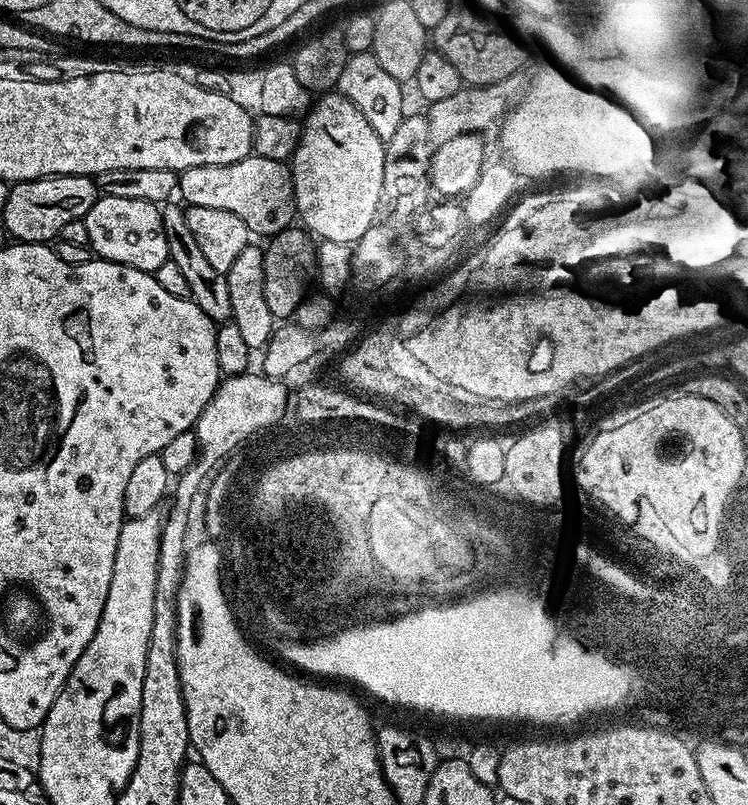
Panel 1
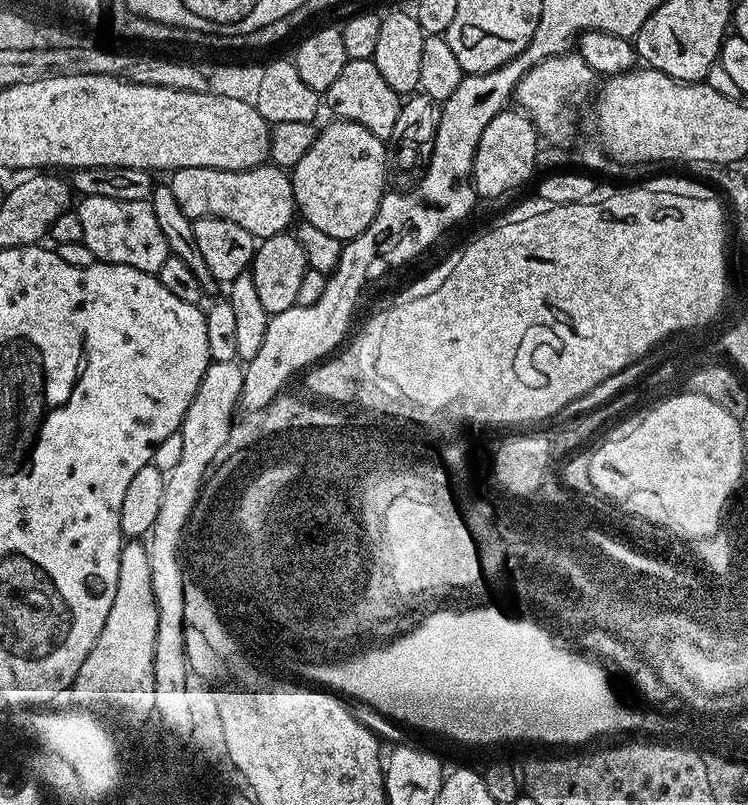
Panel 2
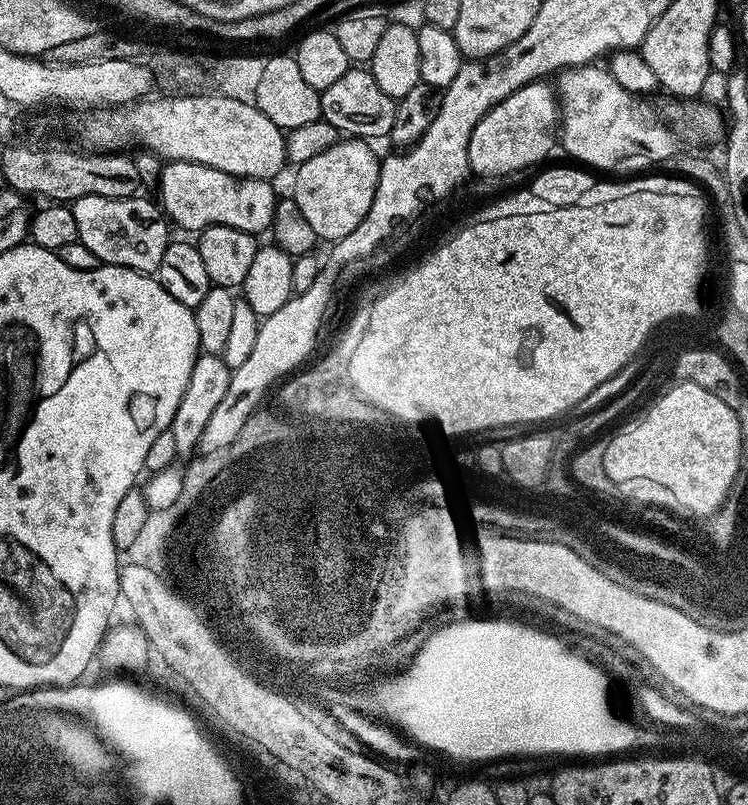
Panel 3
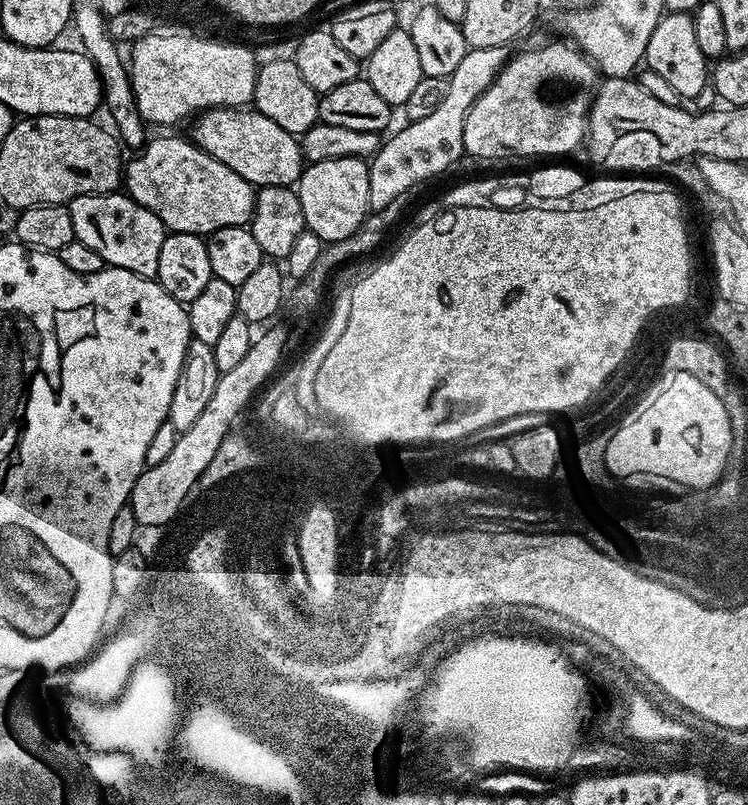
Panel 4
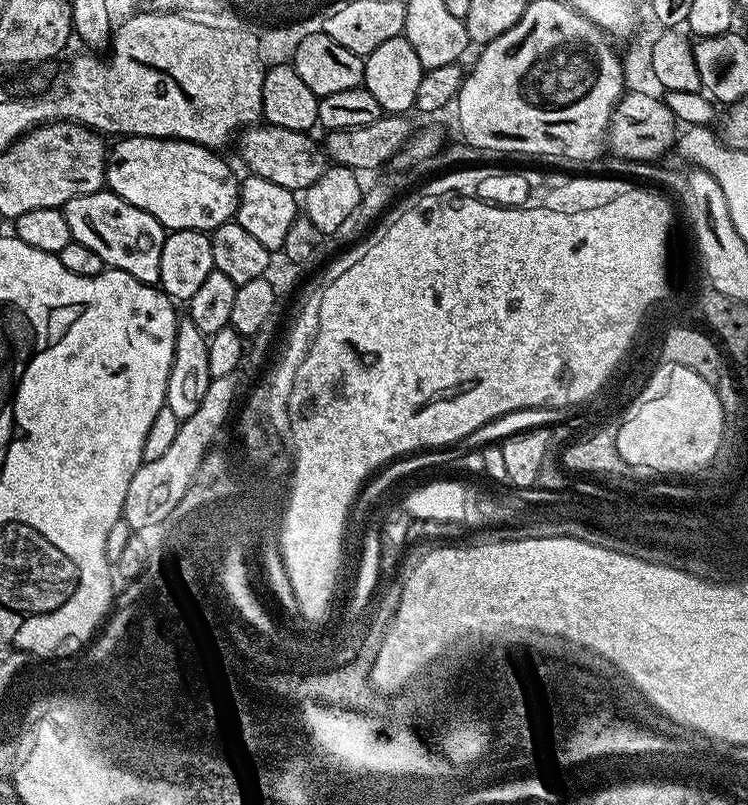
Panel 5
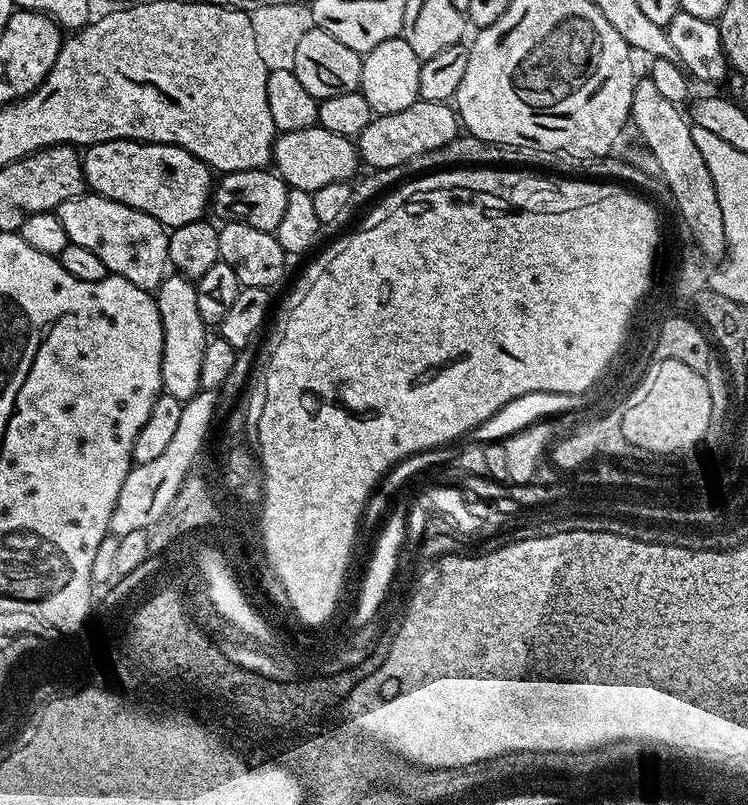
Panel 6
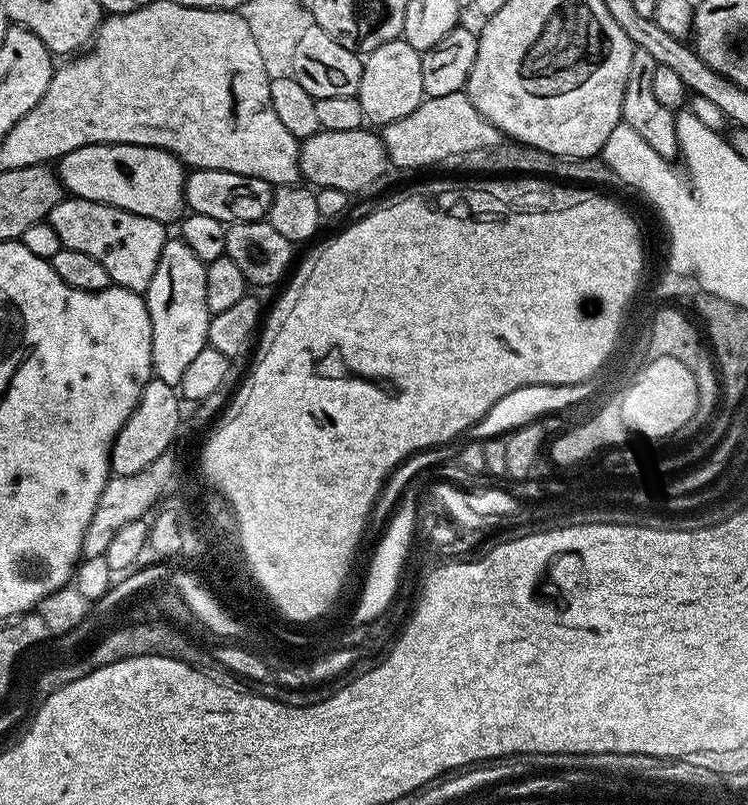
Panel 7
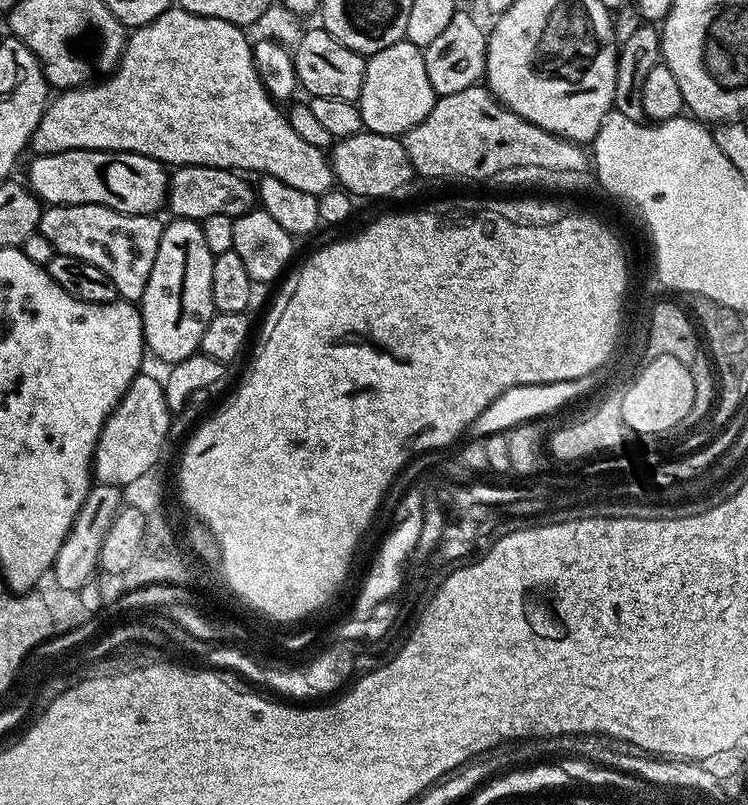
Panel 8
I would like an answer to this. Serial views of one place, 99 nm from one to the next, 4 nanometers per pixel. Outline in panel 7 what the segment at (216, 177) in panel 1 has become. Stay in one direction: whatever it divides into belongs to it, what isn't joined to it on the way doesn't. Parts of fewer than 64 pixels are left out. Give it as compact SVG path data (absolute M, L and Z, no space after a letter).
M87 144L78 150L70 150L70 154L60 157L58 175L72 196L130 210L130 214L142 214L142 218L154 218L165 226L171 225L171 220L179 221L186 212L184 203L186 168L178 157L170 154L165 148L151 148L137 144Z

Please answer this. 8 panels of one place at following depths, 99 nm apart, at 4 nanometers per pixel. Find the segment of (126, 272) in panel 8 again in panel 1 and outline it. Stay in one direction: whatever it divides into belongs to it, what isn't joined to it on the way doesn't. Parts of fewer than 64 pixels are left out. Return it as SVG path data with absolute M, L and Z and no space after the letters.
M101 195L83 218L88 235L87 247L101 260L134 266L134 270L156 273L168 259L166 230L162 230L162 211L139 198L110 198Z

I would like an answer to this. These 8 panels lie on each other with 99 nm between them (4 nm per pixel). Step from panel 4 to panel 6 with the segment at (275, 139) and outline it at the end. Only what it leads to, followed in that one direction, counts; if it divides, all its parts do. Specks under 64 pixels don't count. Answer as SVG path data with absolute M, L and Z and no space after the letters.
M319 126L279 133L272 147L272 158L275 171L289 188L311 193L322 190L322 186L330 186L330 182L351 181L357 175L355 172L362 168L360 153L349 137Z

